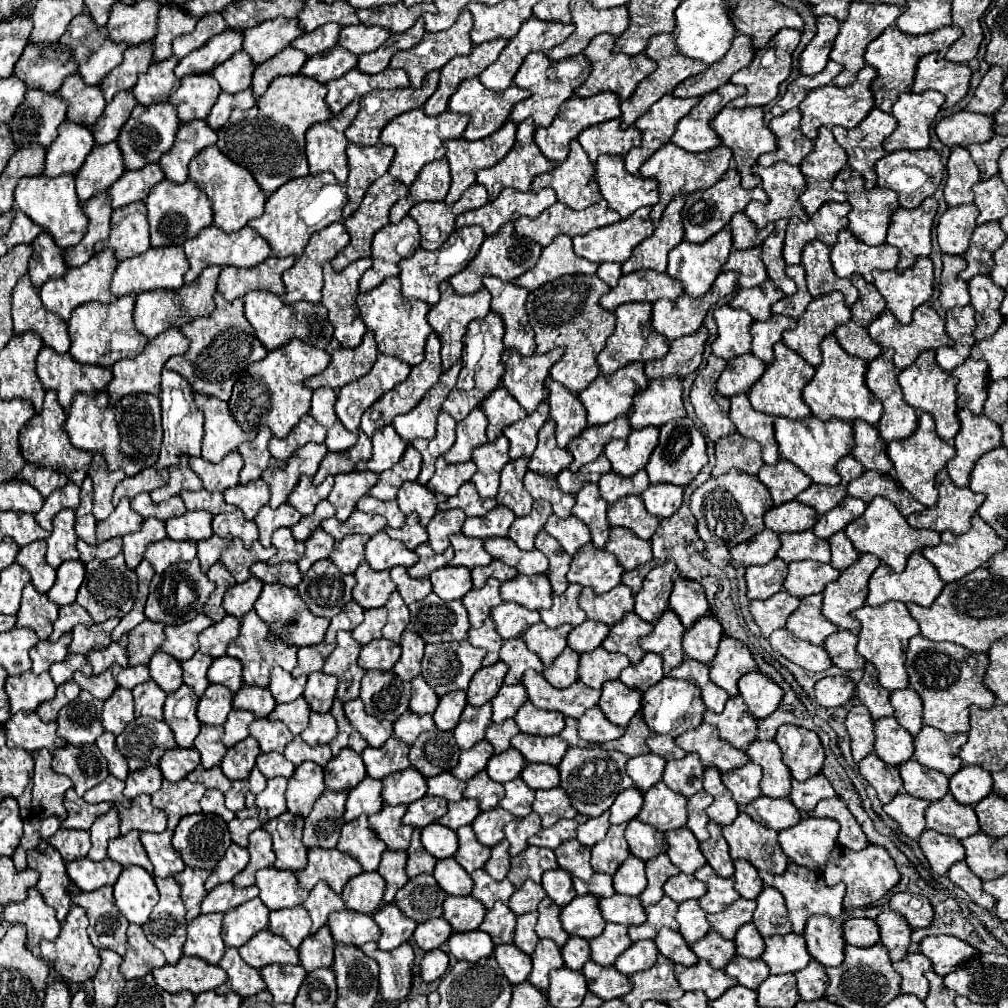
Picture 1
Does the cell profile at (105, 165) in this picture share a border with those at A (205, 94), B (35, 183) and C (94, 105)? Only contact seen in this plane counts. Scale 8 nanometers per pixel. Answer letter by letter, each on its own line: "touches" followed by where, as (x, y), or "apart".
A: apart
B: touches (75, 190)
C: apart

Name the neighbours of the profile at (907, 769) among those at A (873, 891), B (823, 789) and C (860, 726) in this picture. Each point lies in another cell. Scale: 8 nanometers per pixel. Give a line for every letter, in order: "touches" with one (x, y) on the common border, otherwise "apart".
A: apart
B: apart
C: apart

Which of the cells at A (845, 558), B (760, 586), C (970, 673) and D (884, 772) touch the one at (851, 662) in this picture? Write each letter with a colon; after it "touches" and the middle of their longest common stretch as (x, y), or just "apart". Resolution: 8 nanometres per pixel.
A: apart
B: apart
C: apart
D: apart

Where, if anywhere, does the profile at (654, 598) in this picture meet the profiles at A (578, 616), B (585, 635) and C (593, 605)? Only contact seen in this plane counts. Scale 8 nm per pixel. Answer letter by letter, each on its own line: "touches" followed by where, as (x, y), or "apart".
A: apart
B: apart
C: touches (633, 601)

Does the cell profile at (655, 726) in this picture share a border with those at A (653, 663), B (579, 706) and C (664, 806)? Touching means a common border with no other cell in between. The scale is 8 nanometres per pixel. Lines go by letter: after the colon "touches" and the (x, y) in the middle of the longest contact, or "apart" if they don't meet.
A: touches (655, 684)
B: apart
C: apart

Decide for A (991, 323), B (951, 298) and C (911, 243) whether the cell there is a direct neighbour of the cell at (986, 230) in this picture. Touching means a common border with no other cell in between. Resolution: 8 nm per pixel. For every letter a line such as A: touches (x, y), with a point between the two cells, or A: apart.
A: touches (978, 275)
B: touches (963, 270)
C: apart

